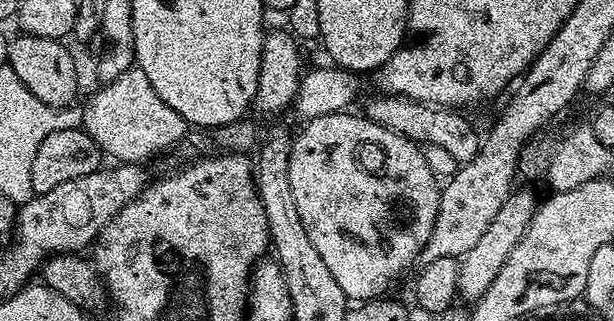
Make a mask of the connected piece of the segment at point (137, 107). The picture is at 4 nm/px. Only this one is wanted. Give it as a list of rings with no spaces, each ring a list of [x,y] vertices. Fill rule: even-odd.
[[[130,67],[124,74],[100,87],[102,88],[83,105],[82,126],[107,157],[110,155],[119,163],[141,163],[159,149],[164,150],[180,141],[188,131],[188,125],[182,116],[176,110],[171,110],[170,106],[166,106],[162,98],[158,98],[157,91],[140,68]]]

